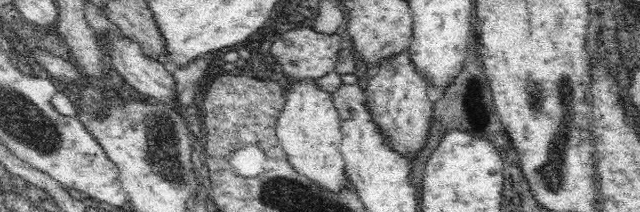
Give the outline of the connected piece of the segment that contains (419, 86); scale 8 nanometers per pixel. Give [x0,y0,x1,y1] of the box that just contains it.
[365,52,434,163]

